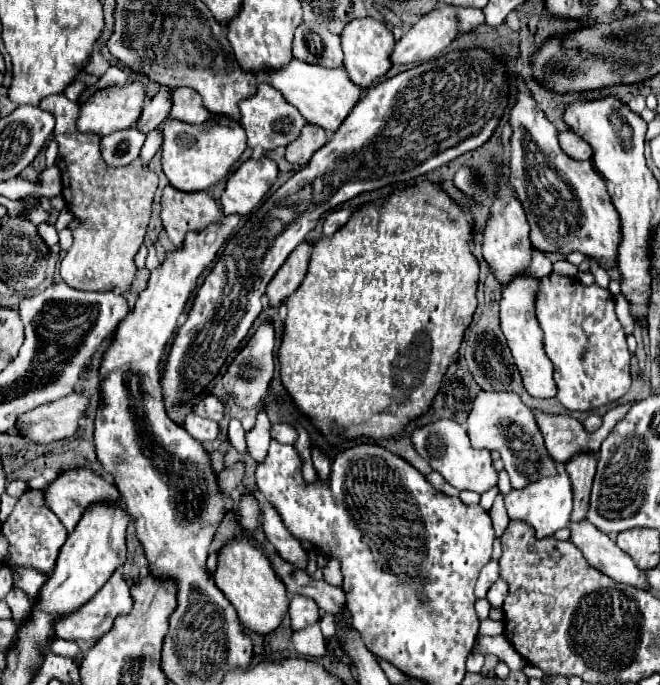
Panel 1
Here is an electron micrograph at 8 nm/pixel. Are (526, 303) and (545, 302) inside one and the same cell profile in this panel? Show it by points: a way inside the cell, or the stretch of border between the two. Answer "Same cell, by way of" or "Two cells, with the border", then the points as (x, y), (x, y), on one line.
Two cells, with the border (541, 280), (540, 288), (536, 295), (536, 317), (543, 331), (546, 355), (548, 355), (554, 366), (553, 378), (555, 381)

